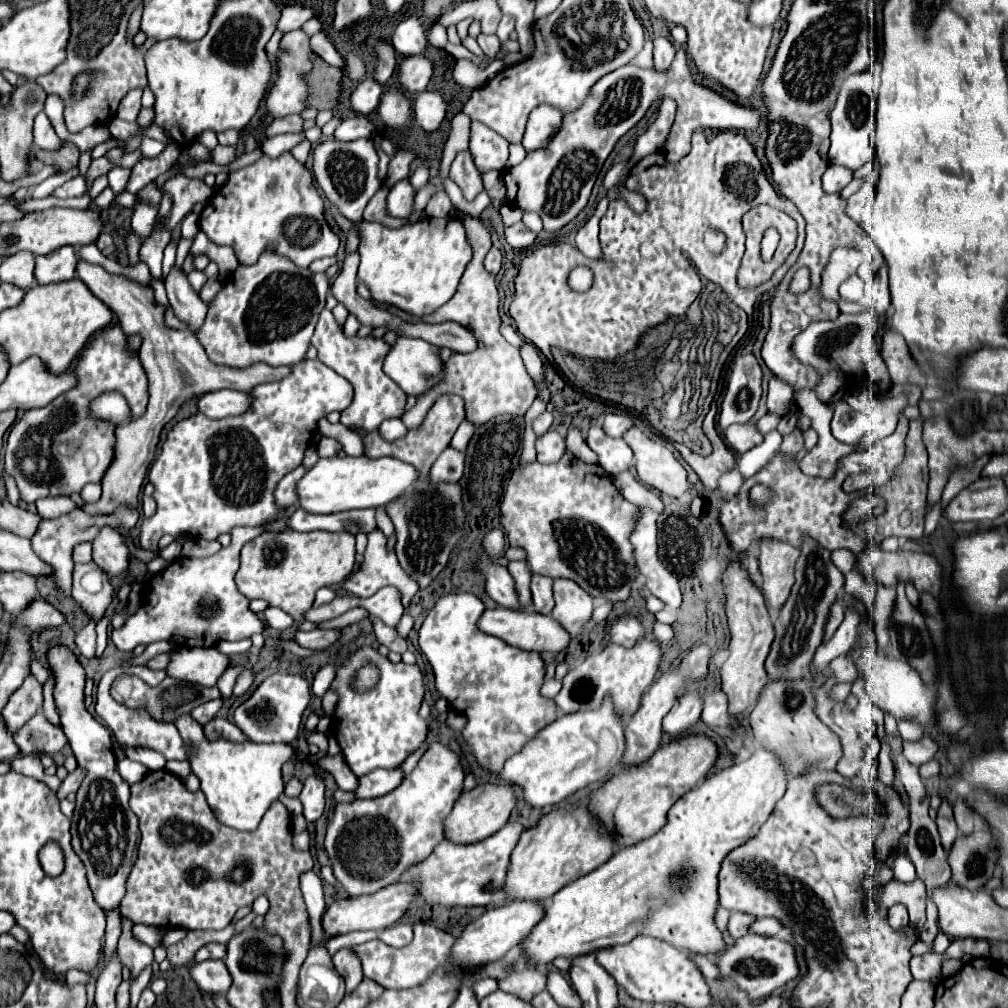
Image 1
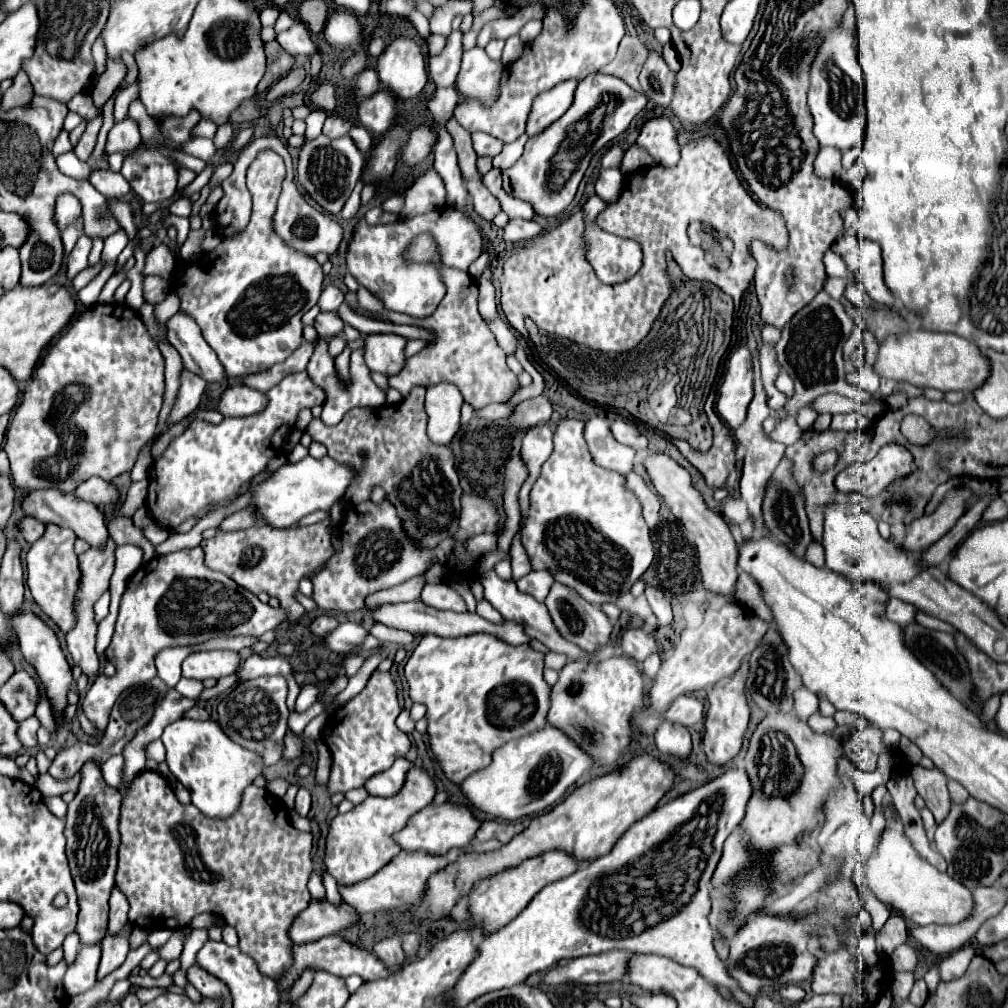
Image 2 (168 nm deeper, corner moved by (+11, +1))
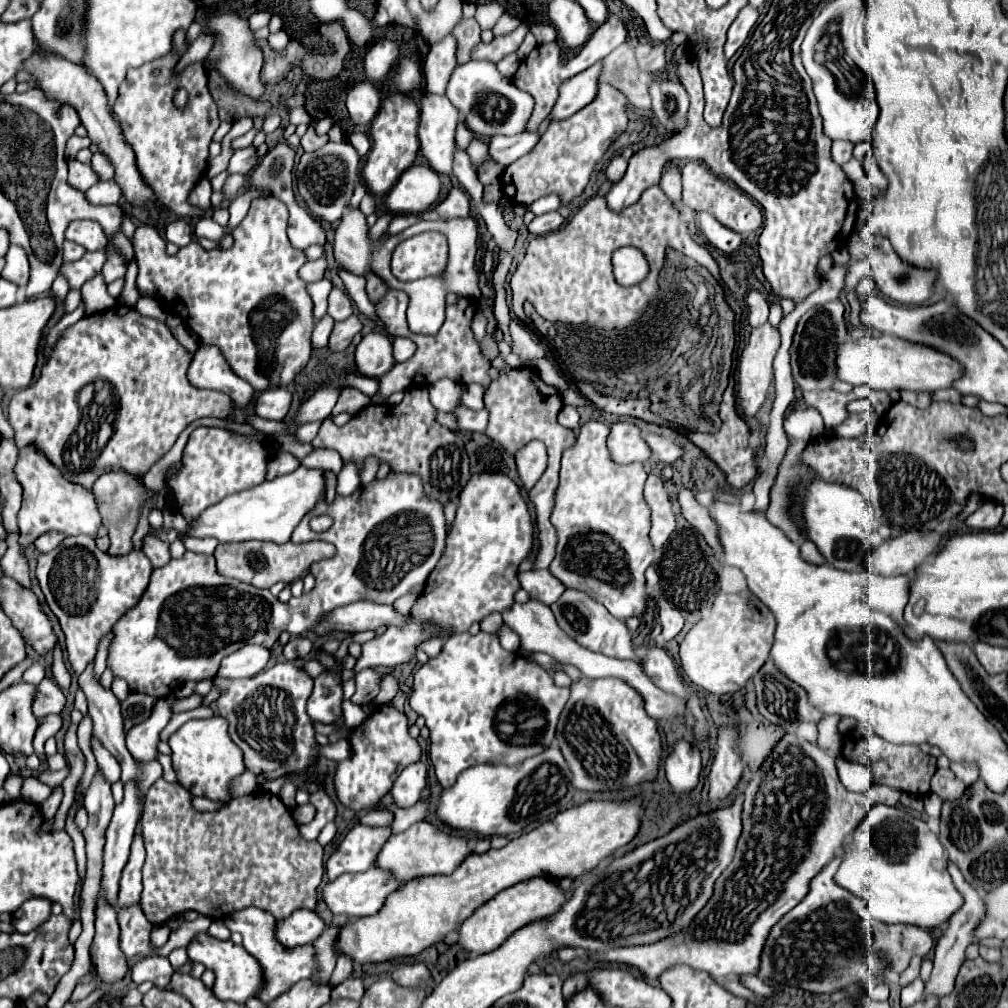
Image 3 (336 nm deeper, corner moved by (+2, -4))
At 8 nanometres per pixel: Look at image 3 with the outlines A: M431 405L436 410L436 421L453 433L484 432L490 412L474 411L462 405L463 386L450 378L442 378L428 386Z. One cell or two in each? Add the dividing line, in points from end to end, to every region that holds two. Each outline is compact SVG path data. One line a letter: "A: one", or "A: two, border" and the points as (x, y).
A: two, border (462, 405), (455, 411), (456, 422), (460, 431)

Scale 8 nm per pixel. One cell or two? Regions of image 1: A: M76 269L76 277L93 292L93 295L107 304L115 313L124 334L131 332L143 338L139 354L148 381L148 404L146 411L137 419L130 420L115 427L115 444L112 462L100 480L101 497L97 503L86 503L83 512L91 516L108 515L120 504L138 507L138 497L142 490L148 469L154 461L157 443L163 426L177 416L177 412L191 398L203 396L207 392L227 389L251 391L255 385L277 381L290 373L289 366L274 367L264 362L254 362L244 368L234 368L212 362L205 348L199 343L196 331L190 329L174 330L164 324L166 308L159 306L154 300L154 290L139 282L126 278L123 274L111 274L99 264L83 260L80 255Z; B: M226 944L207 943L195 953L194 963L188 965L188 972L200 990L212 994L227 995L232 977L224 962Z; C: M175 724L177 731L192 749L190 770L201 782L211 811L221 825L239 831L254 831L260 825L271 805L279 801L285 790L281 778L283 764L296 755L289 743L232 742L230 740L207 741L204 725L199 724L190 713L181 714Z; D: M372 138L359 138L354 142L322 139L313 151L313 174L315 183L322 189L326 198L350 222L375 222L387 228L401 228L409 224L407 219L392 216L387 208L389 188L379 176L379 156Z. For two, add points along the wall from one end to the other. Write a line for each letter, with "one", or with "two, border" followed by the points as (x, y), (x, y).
A: one
B: two, border (223, 959), (209, 958), (194, 962)
C: one
D: two, border (383, 187), (366, 203), (362, 215), (363, 220)

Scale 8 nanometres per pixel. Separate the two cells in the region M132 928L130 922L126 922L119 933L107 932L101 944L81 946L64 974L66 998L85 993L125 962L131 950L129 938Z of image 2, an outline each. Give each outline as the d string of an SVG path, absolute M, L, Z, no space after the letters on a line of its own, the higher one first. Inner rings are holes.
M126 922L119 933L107 932L101 941L101 958L99 961L97 980L102 980L105 976L115 971L124 963L130 947L130 934L133 926Z
M101 944L81 946L64 974L63 986L66 998L85 993L98 981L100 958Z

